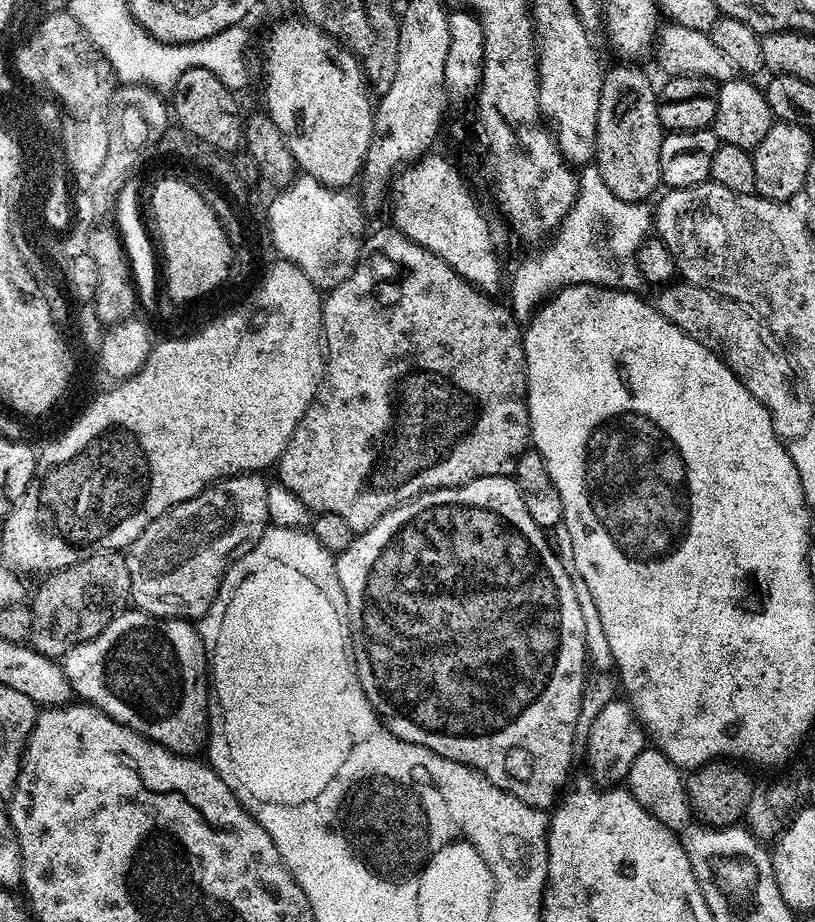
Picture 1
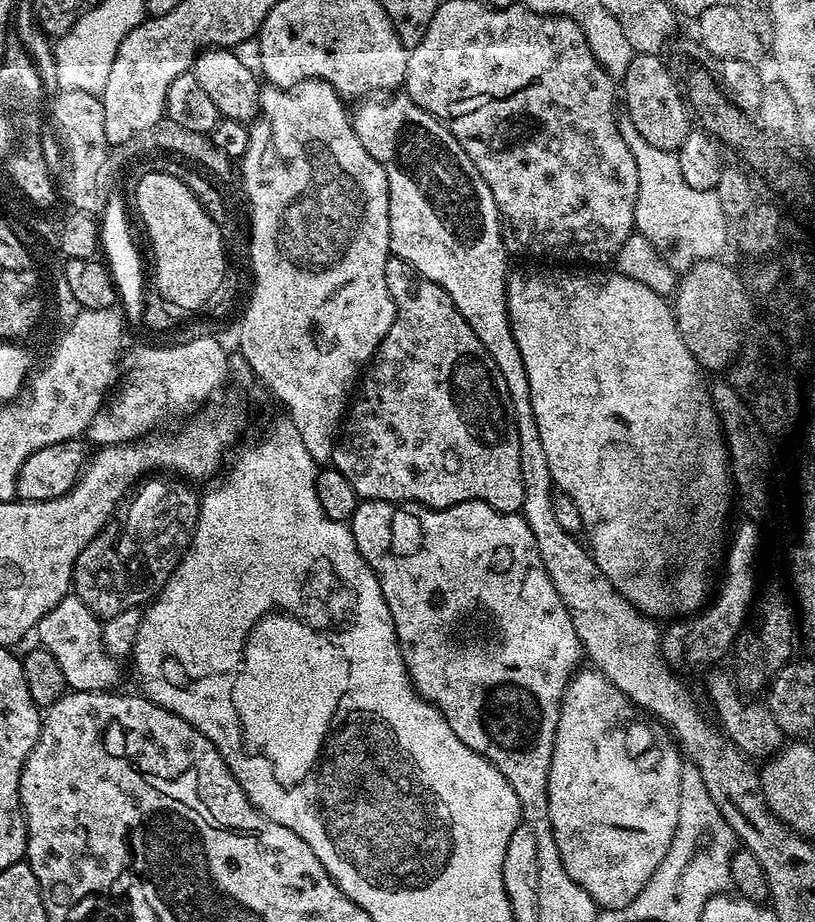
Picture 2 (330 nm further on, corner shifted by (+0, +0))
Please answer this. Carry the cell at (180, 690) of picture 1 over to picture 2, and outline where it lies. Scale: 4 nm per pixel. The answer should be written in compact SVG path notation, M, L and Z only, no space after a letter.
M74 594L64 597L54 610L50 610L34 629L40 635L39 643L47 652L58 658L62 674L73 692L106 692L117 687L120 668L117 657L104 648L104 630L99 616L93 614Z

